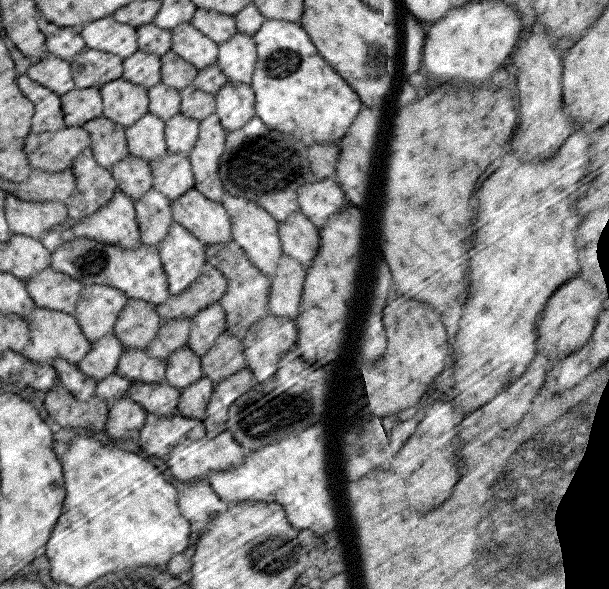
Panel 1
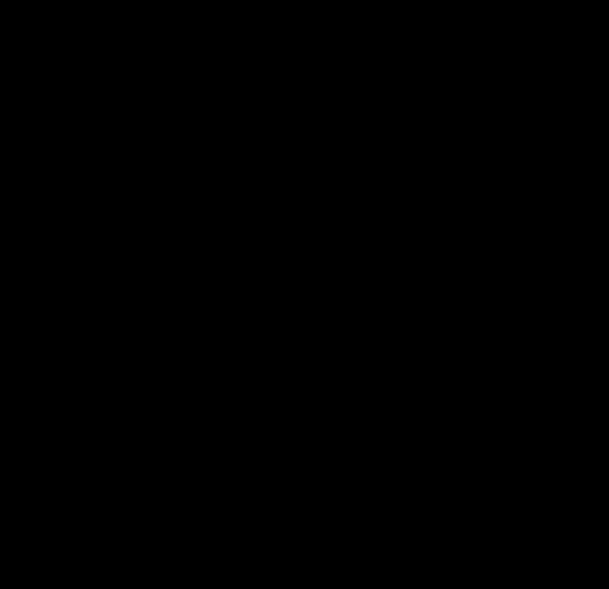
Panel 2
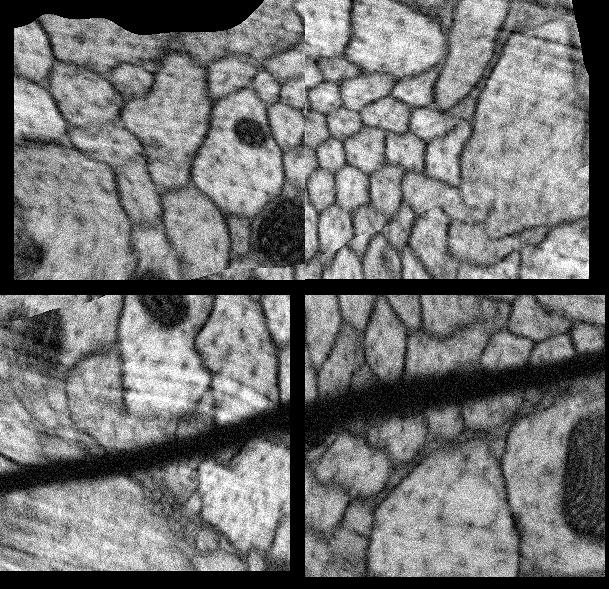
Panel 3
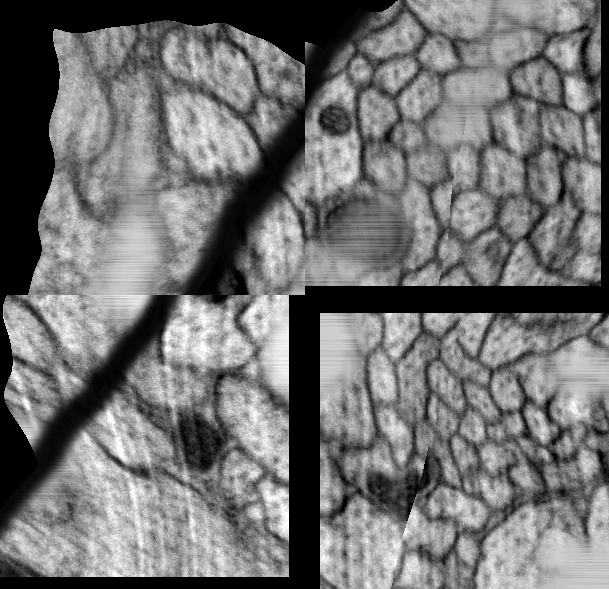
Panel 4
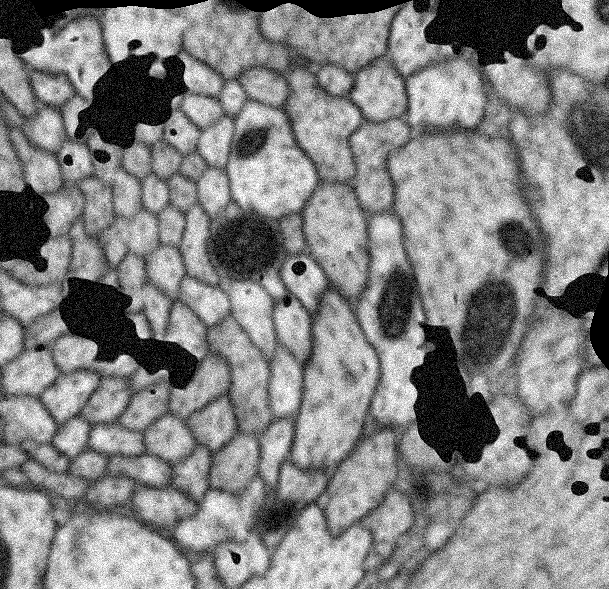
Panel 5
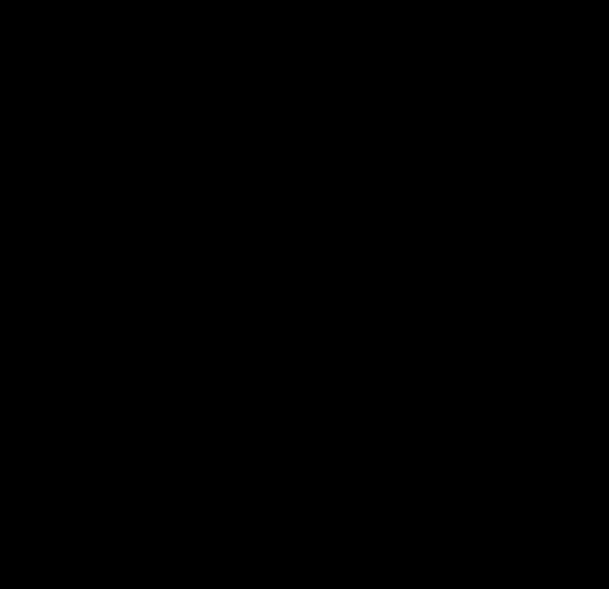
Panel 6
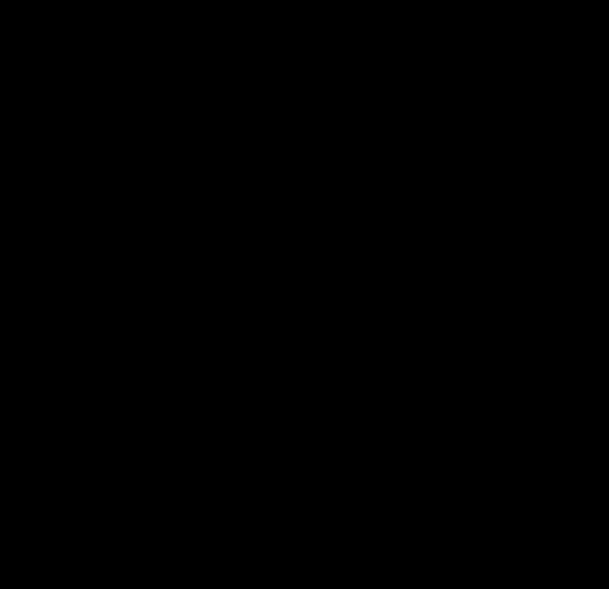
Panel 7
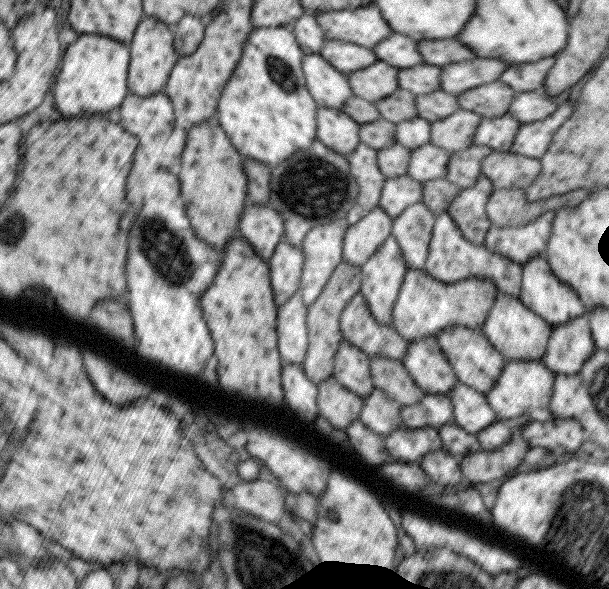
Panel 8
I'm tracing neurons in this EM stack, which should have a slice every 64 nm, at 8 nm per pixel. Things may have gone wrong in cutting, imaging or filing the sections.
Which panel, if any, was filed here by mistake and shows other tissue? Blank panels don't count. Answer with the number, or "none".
none

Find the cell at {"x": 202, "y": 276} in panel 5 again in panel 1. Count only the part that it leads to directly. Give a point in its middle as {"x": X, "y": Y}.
{"x": 204, "y": 159}

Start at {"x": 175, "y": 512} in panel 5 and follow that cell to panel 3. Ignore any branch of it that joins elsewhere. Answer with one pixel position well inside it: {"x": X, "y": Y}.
{"x": 403, "y": 441}

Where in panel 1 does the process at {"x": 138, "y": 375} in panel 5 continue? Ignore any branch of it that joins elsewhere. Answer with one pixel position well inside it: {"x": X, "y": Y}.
{"x": 208, "y": 289}

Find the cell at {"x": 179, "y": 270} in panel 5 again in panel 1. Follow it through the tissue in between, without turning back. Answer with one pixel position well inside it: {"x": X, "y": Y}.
{"x": 172, "y": 175}

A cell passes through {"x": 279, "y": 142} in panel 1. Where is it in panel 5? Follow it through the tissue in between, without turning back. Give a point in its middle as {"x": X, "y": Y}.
{"x": 240, "y": 246}

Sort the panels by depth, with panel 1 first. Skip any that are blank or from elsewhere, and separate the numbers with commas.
1, 4, 3, 8, 5

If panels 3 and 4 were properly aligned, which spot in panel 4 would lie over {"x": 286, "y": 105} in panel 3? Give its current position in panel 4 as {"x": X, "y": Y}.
{"x": 377, "y": 92}

